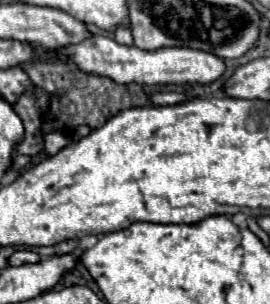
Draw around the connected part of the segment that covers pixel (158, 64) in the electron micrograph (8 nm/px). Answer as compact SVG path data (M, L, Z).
M88 37L78 45L70 45L60 49L70 57L82 71L98 73L110 77L116 83L140 83L140 85L184 85L184 83L212 83L222 77L226 63L220 57L212 57L212 53L204 53L200 49L156 49L142 51L138 47L126 47L116 43L112 37Z

